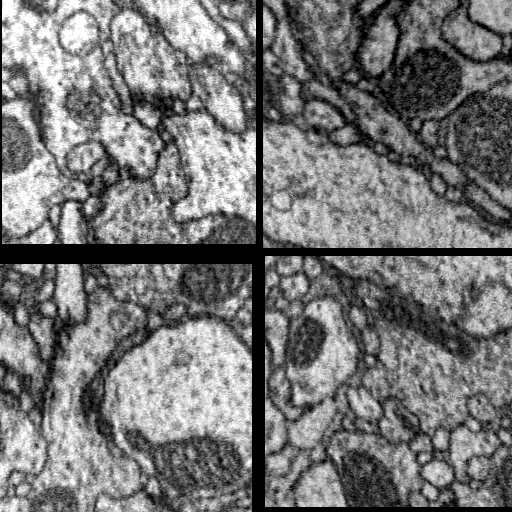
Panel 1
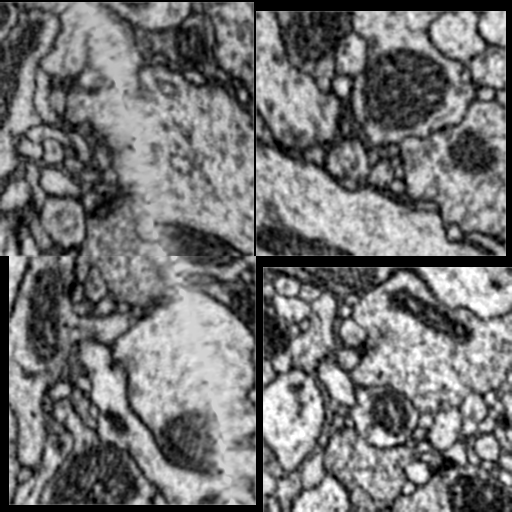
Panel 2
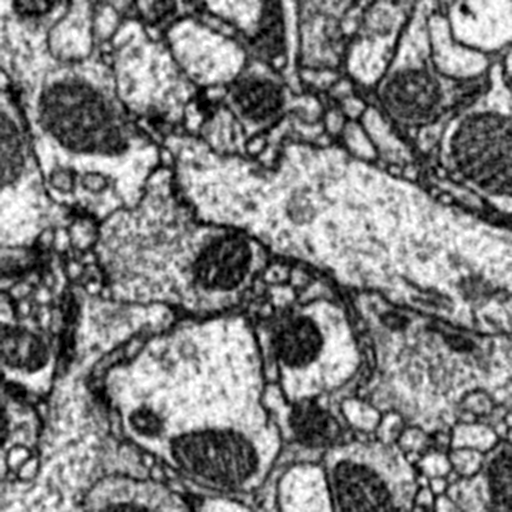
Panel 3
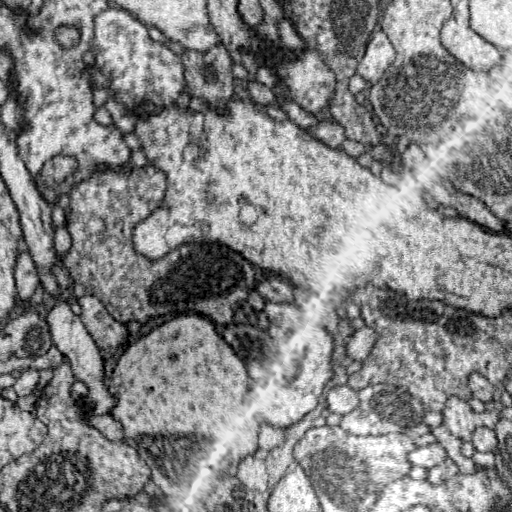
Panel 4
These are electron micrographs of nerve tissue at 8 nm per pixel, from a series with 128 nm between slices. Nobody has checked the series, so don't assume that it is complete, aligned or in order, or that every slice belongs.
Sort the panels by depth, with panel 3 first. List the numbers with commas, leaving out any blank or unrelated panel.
3, 1, 4, 2

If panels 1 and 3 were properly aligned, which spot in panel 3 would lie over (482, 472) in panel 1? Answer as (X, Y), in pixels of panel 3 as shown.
(473, 462)

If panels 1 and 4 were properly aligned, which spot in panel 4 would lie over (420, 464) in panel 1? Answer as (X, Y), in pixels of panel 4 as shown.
(413, 449)

